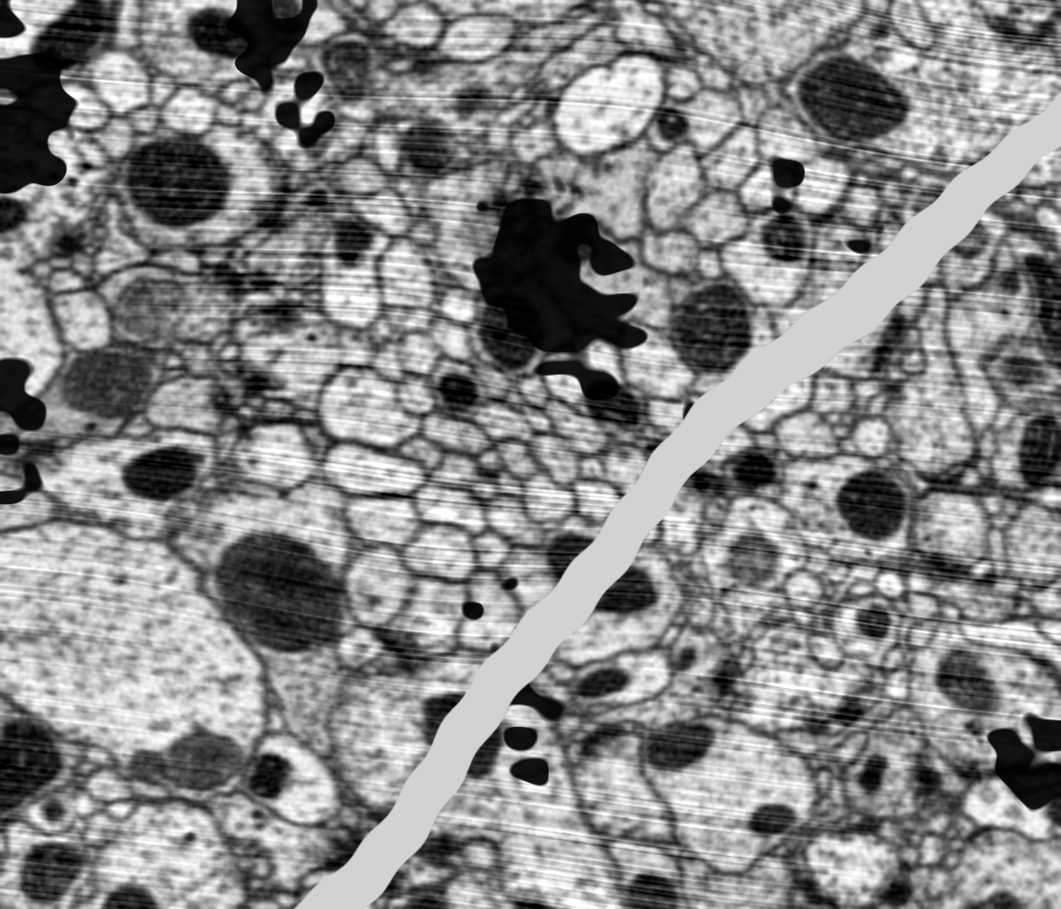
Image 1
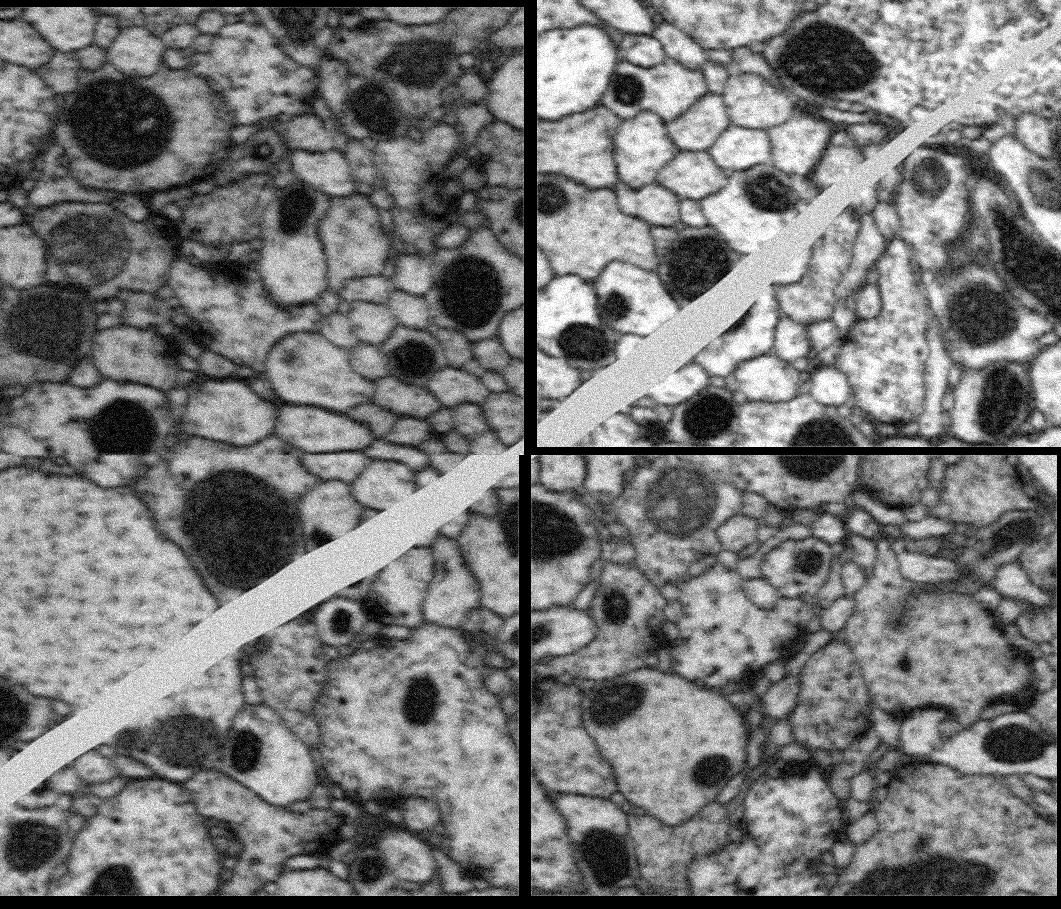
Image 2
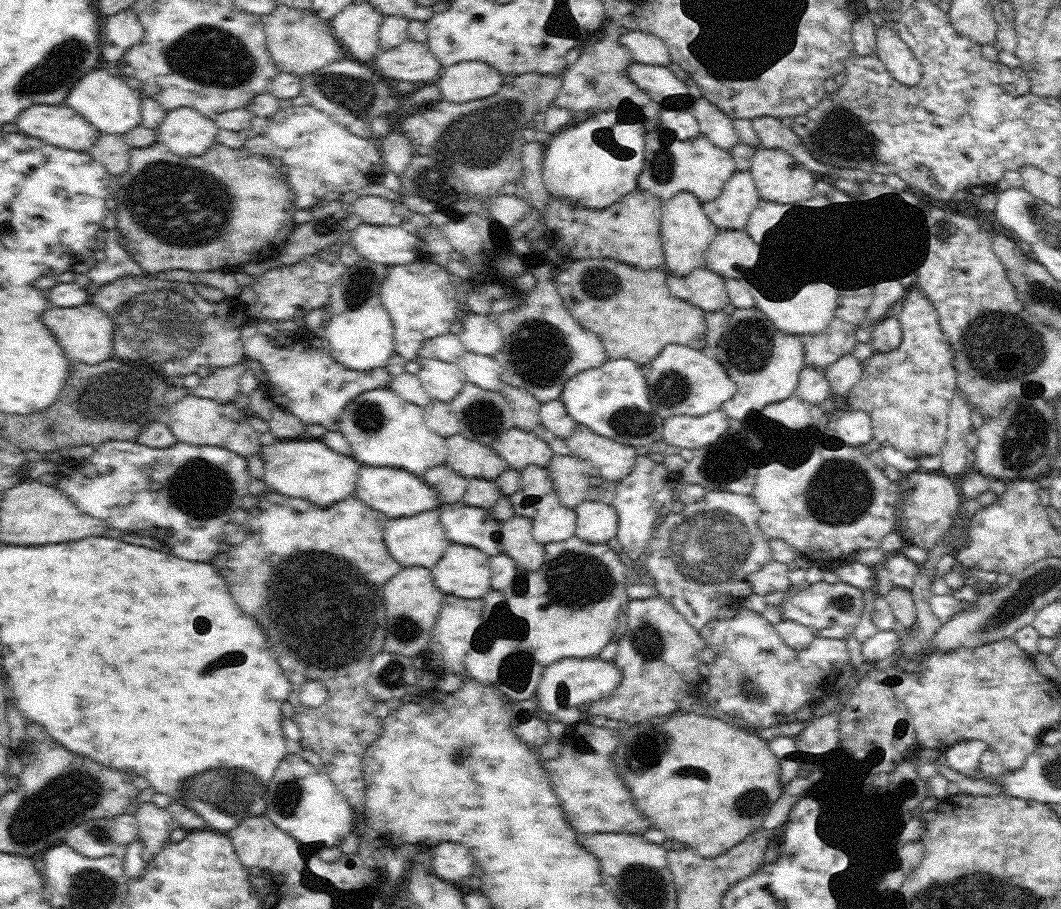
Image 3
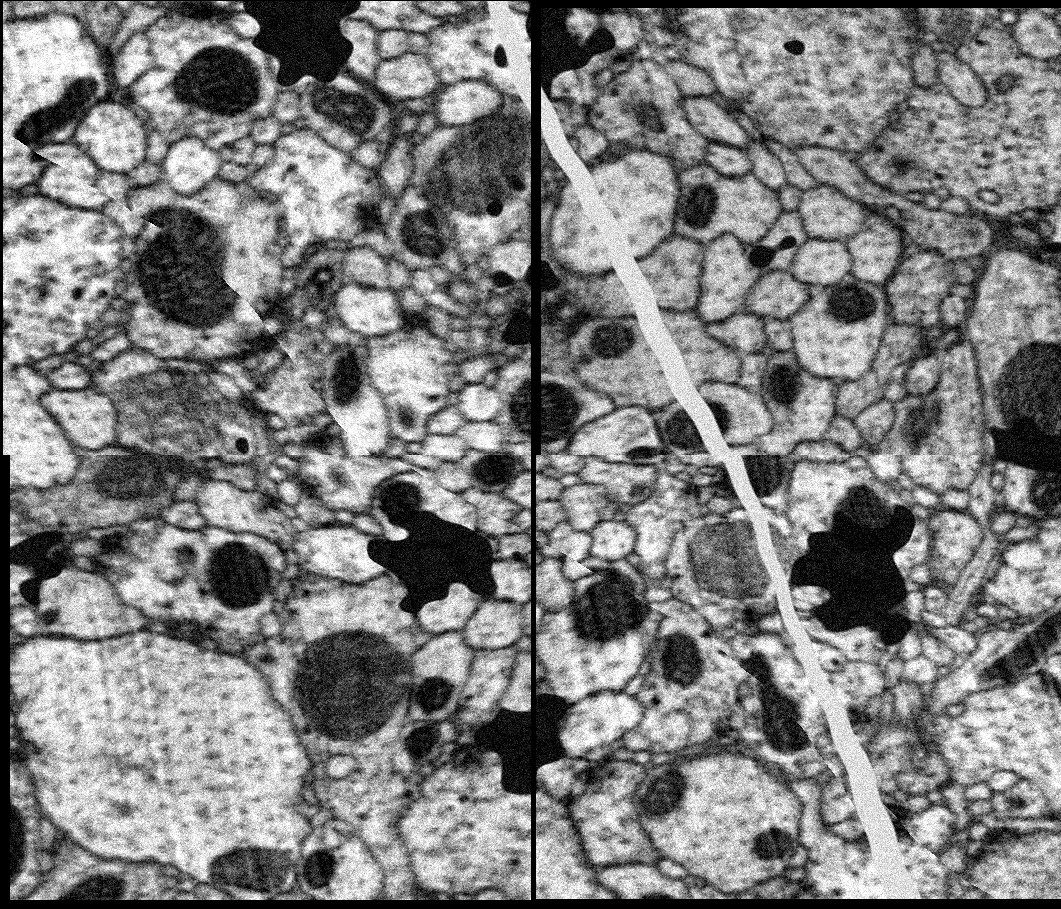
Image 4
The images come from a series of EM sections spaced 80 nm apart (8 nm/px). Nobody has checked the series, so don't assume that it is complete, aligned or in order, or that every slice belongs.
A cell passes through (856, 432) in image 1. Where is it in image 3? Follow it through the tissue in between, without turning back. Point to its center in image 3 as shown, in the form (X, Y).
(855, 429)

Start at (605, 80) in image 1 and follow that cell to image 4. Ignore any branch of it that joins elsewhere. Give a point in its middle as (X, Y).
(621, 213)

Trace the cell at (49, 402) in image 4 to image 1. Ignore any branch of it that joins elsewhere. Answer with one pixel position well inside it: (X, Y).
(83, 319)

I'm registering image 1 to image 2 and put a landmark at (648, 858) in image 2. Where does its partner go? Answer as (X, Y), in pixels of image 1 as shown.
(698, 903)

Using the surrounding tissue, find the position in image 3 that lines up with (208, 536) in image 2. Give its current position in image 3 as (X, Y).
(291, 612)

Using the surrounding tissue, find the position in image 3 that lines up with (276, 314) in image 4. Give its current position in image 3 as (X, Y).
(289, 249)

